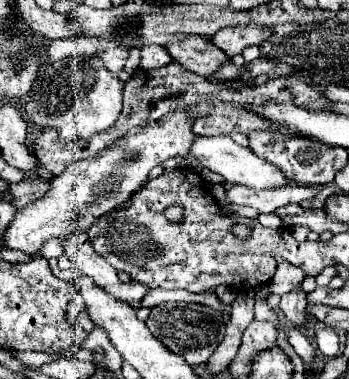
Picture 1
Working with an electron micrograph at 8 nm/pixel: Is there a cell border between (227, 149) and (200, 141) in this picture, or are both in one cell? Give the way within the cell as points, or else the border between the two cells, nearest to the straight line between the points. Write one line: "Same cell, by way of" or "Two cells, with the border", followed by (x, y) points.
Same cell, by way of (213, 146)

